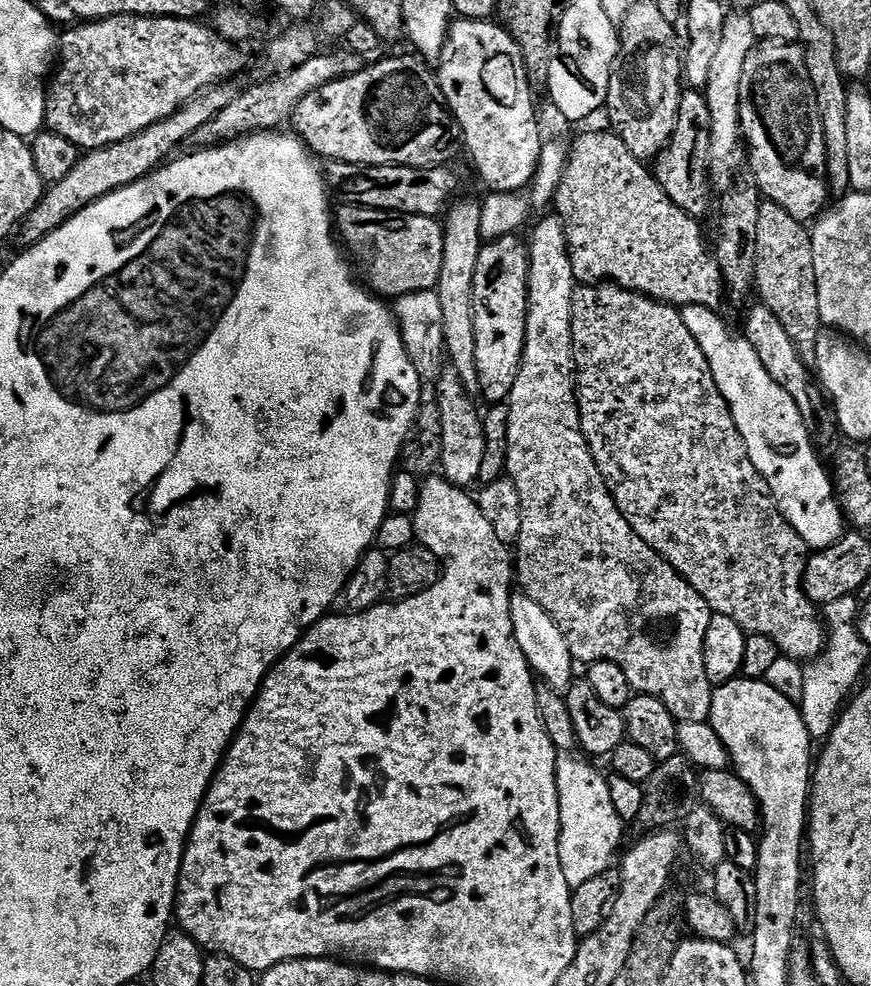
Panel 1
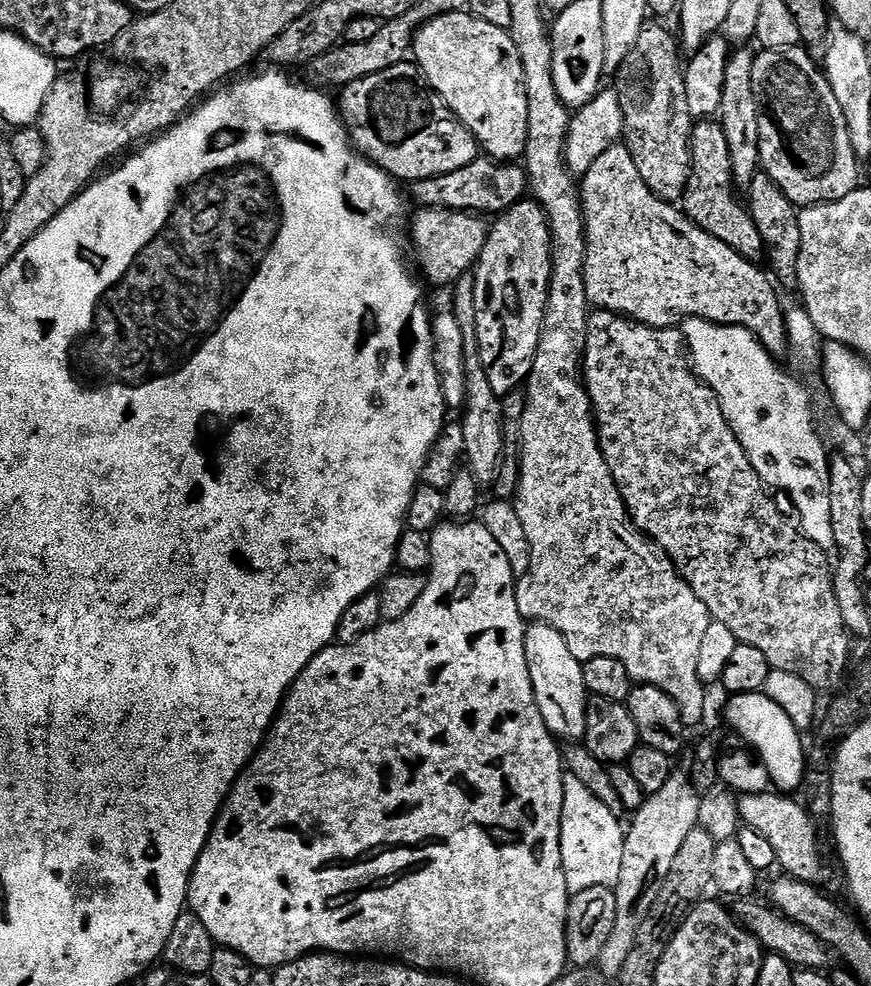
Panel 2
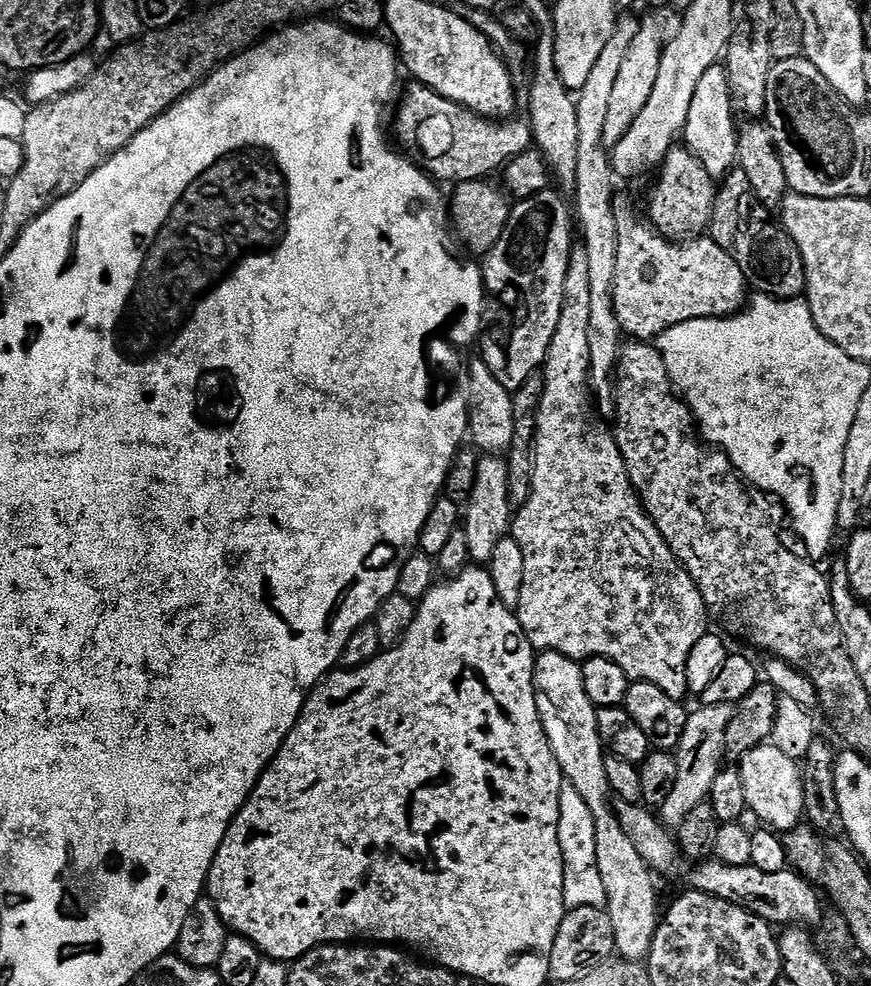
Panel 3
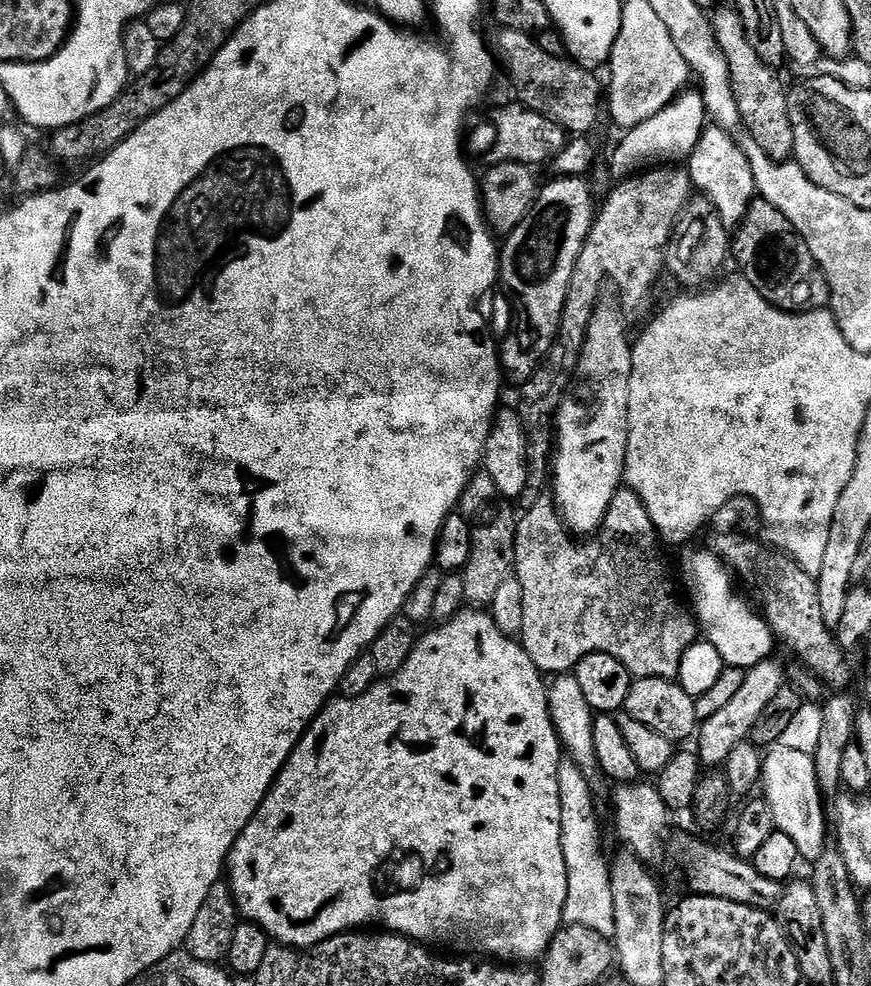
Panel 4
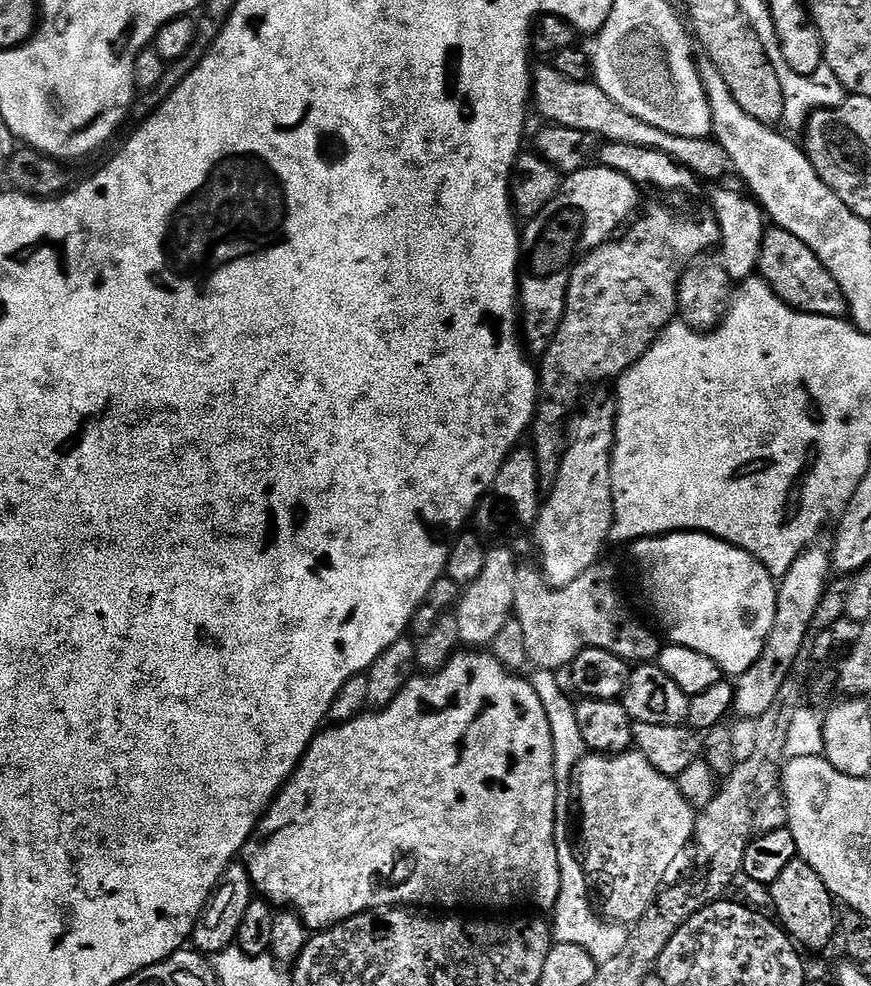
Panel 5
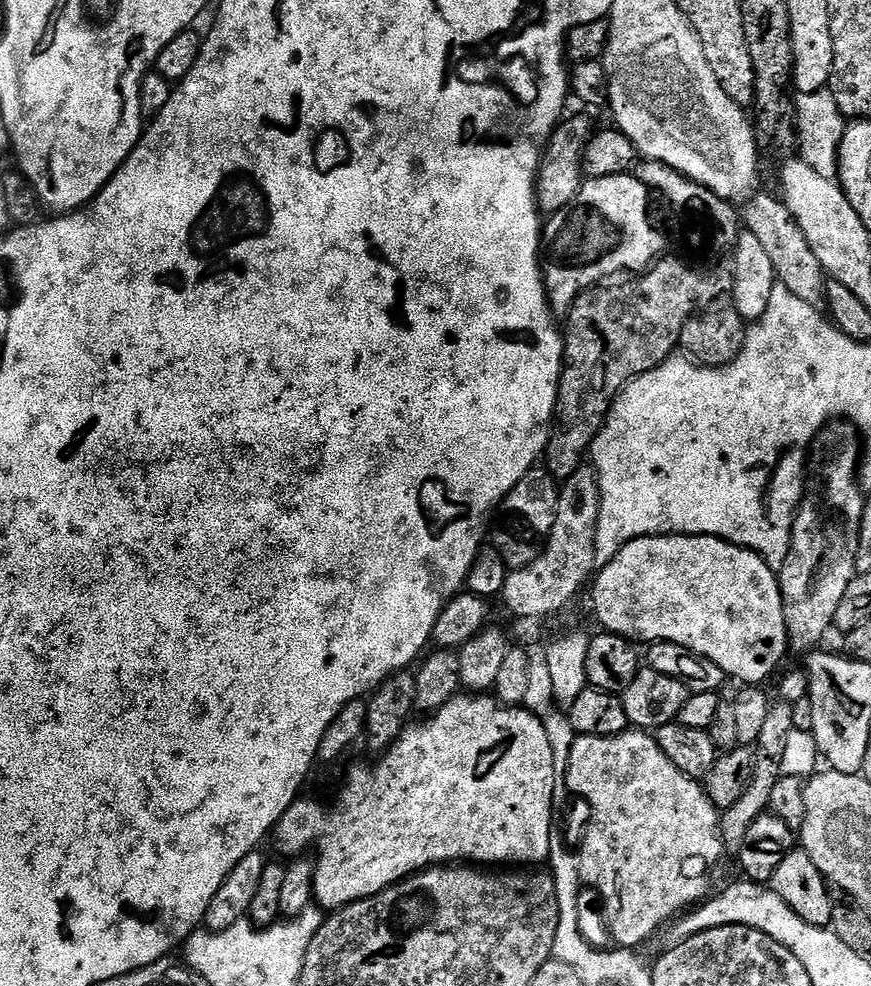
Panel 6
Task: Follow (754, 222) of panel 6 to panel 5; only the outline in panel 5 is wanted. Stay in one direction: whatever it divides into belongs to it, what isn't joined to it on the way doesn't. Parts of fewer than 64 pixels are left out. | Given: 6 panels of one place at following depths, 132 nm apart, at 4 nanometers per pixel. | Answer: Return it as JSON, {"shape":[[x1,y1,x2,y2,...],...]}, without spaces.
{"shape":[[555,66,535,69,530,96,534,101,534,108,536,104,537,110,548,119,545,121,549,125,582,130,610,144,626,142,626,146,642,146,658,150,677,160,684,168,689,168,697,178,704,179,705,176,708,180,720,180,723,176,733,175,732,160,715,139,682,138,666,130,658,130,658,126,650,126,650,122,634,118,630,110,622,110,622,106,618,106,618,102,614,102,614,98,610,98,610,94,606,94,606,90,602,90,595,82,574,82,563,76]]}

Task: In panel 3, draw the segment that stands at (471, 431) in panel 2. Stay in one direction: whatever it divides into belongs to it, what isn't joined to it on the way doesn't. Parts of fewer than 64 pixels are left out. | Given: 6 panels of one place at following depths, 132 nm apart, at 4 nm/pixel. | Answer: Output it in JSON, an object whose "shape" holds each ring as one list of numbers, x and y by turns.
{"shape":[[500,454,481,455,478,474,474,478,474,490,470,490,462,508,462,527,466,534,469,561,480,566,487,565,488,559,494,554,494,549,498,547,498,542,509,535,513,519,507,459]]}

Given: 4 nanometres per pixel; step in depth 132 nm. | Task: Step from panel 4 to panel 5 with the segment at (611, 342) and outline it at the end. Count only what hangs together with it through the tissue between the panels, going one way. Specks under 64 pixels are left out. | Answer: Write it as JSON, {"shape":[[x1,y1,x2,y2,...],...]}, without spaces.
{"shape":[[600,408,597,412,588,412,574,424,574,435,571,437,568,453,560,467,556,483,551,485,549,494,543,501,539,517,534,525,536,540,540,543,540,561,538,567,544,579,554,588,561,588,574,582,586,570,590,570,601,559,600,551,604,543,609,543,612,535,612,483,610,466,612,465,612,447,616,441,616,409]]}

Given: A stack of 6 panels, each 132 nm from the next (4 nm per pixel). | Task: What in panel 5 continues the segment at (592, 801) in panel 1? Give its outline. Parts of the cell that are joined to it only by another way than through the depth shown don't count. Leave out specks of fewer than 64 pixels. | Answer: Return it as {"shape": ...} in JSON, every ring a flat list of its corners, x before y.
{"shape":[[540,670,535,675,531,677,531,681,538,698,542,698,542,706,546,710,546,718,550,722,550,734,554,742,554,770,556,771,556,849,560,867,560,889,556,907,550,912,552,935,555,943,582,946,601,965,616,957,624,949,628,941,629,929,623,924,617,924,605,918,598,908,598,913,596,913,596,908,592,905,591,898,588,897,590,885,588,876,584,872,584,862,578,855,578,844,576,852,572,832,568,829,572,824,572,816,568,813,568,803,571,800,573,803,574,800,576,767,580,765,580,759,586,755,582,733,578,730,576,705,573,697,568,697,564,693,563,686,556,681,557,673,555,671]]}

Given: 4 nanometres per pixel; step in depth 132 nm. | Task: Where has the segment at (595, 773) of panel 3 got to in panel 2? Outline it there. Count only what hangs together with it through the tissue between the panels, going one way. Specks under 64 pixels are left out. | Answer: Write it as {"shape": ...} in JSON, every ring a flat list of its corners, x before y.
{"shape":[[539,622,529,623,524,629,524,645,534,698,548,731,564,742,583,741,590,697,582,678,582,661,570,654,566,638,562,638,562,634,554,630,554,626,546,626]]}

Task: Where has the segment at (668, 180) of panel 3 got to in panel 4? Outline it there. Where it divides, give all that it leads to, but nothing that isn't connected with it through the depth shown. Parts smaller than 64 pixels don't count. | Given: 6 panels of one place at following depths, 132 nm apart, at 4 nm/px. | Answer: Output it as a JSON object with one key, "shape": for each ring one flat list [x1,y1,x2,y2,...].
{"shape":[[703,198,689,199,673,227,664,253,667,275,672,275,684,287,681,289,700,290,709,283,707,280,723,266,724,259,729,259,729,256,730,232,712,209,712,203]]}

